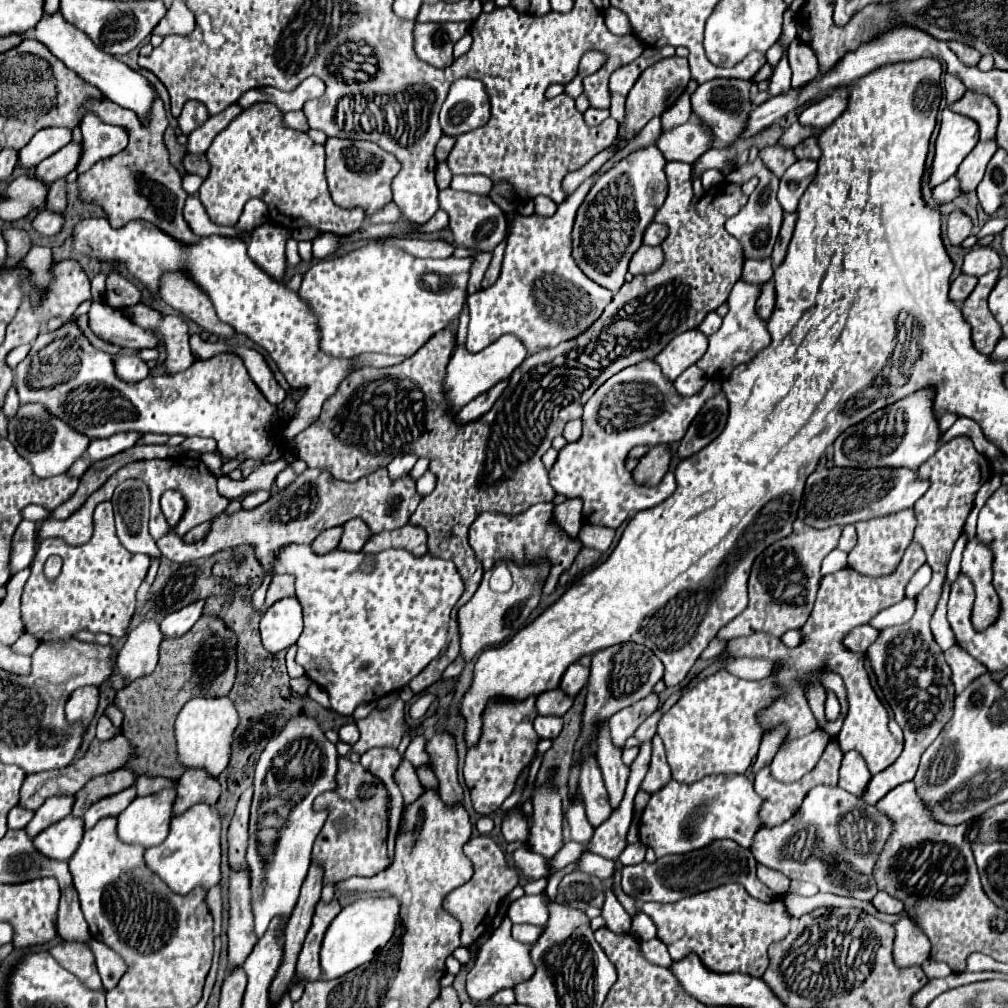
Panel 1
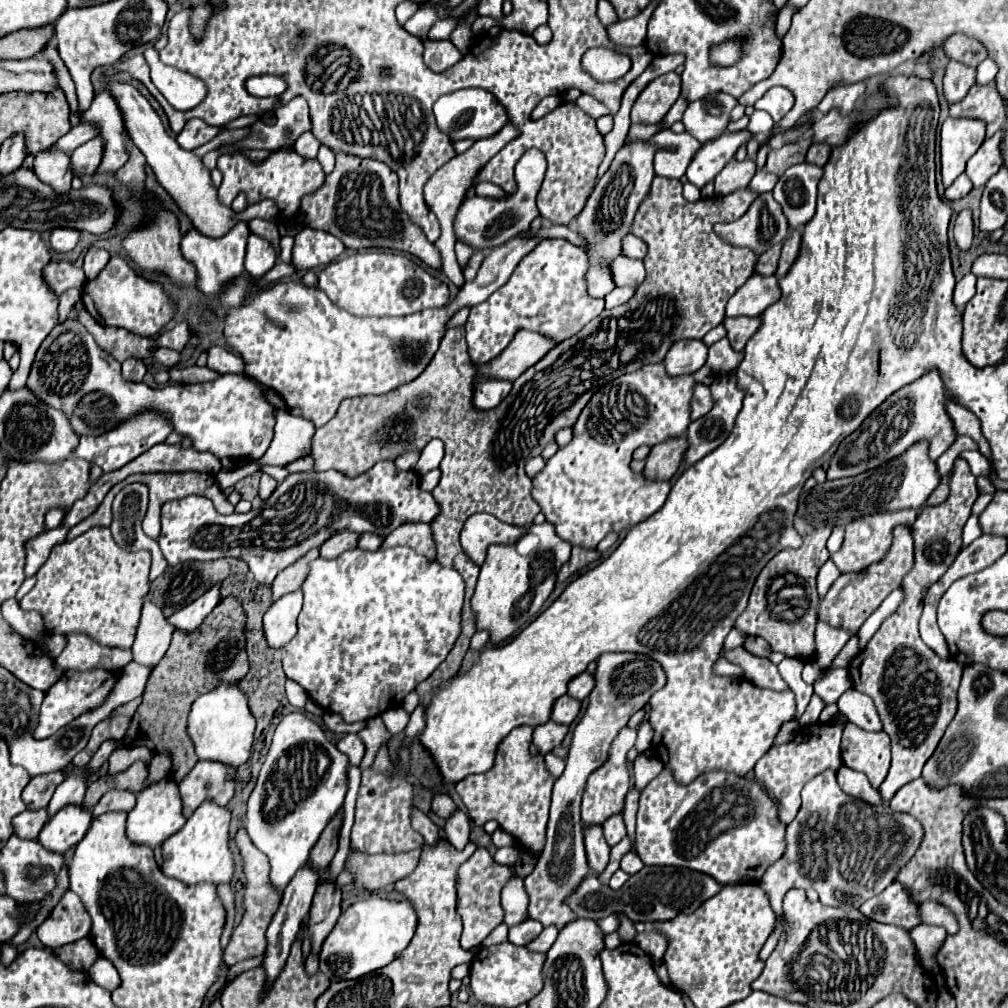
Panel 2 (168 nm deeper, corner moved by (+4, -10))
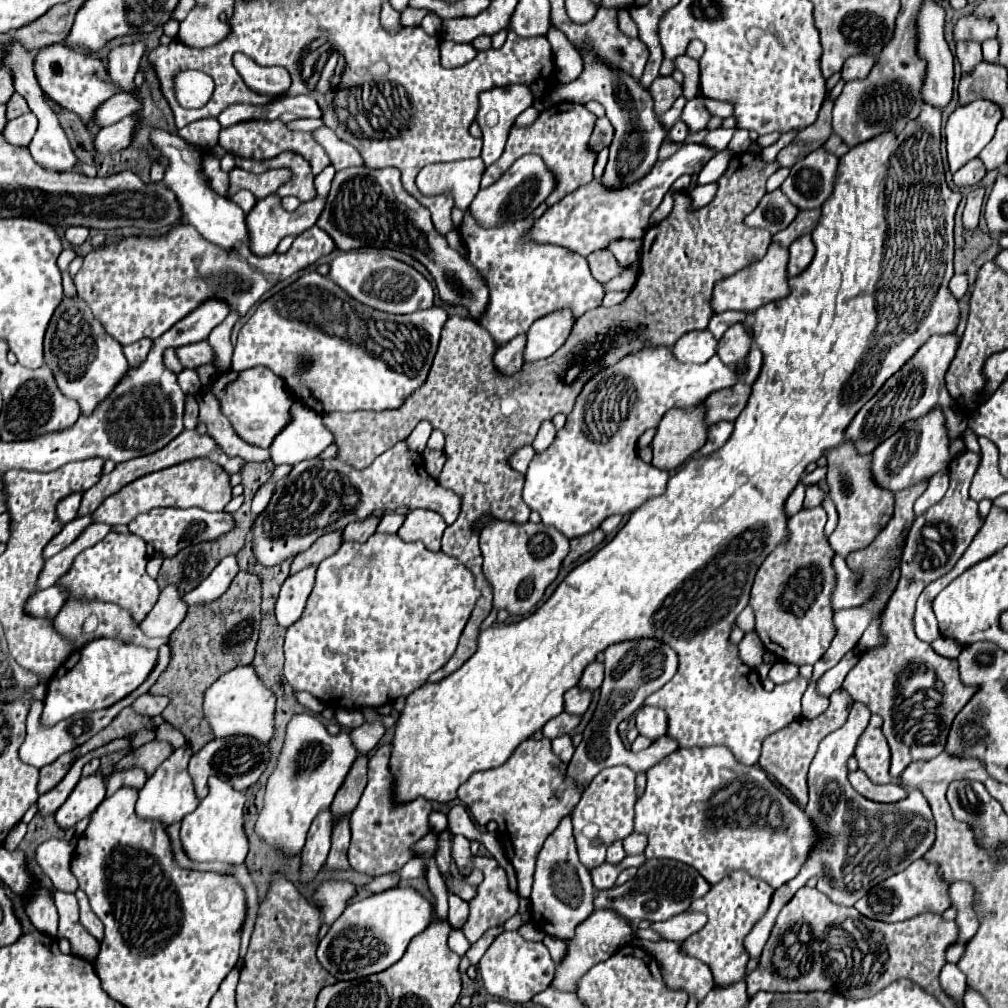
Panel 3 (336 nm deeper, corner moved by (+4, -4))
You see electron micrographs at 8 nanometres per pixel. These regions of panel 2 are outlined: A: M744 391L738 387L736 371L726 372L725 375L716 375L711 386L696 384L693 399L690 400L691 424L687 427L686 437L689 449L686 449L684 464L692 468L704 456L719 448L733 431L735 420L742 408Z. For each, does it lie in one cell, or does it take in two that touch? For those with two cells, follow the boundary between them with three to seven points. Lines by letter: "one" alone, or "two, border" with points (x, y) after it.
A: two, border (710, 386), (713, 401), (711, 409), (691, 421)

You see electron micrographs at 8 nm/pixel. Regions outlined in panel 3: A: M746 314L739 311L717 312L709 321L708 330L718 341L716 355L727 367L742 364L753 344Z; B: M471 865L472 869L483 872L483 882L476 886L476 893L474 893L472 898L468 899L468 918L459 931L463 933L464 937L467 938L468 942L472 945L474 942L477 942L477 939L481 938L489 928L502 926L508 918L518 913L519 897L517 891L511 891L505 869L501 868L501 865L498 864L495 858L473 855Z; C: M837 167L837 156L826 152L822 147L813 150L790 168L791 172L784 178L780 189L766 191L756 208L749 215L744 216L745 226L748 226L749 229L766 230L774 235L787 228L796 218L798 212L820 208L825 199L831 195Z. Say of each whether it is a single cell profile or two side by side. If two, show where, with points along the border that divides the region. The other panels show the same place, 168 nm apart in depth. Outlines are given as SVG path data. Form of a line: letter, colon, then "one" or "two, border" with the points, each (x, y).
A: two, border (747, 326), (741, 321), (737, 321), (717, 340)
B: one
C: two, border (780, 189), (789, 200), (799, 211)

